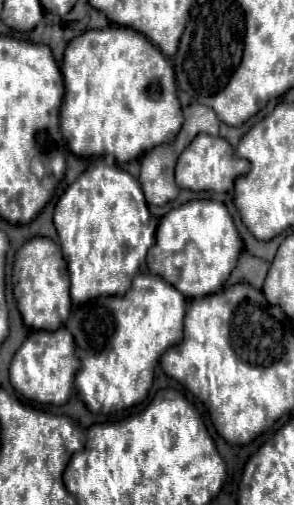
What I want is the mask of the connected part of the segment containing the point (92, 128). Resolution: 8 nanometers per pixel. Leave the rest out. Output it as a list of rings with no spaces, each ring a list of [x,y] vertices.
[[[126,27],[92,29],[72,39],[64,51],[66,95],[60,109],[62,135],[78,157],[114,155],[126,163],[176,137],[182,111],[170,61],[138,31]]]

